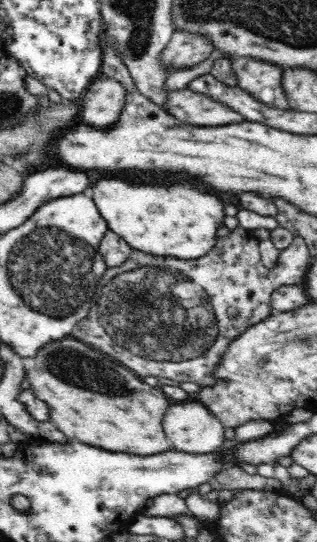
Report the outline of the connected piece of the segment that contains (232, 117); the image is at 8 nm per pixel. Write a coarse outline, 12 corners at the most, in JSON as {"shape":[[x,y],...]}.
{"shape":[[192,88],[172,90],[172,116],[192,126],[247,121],[228,104]]}

